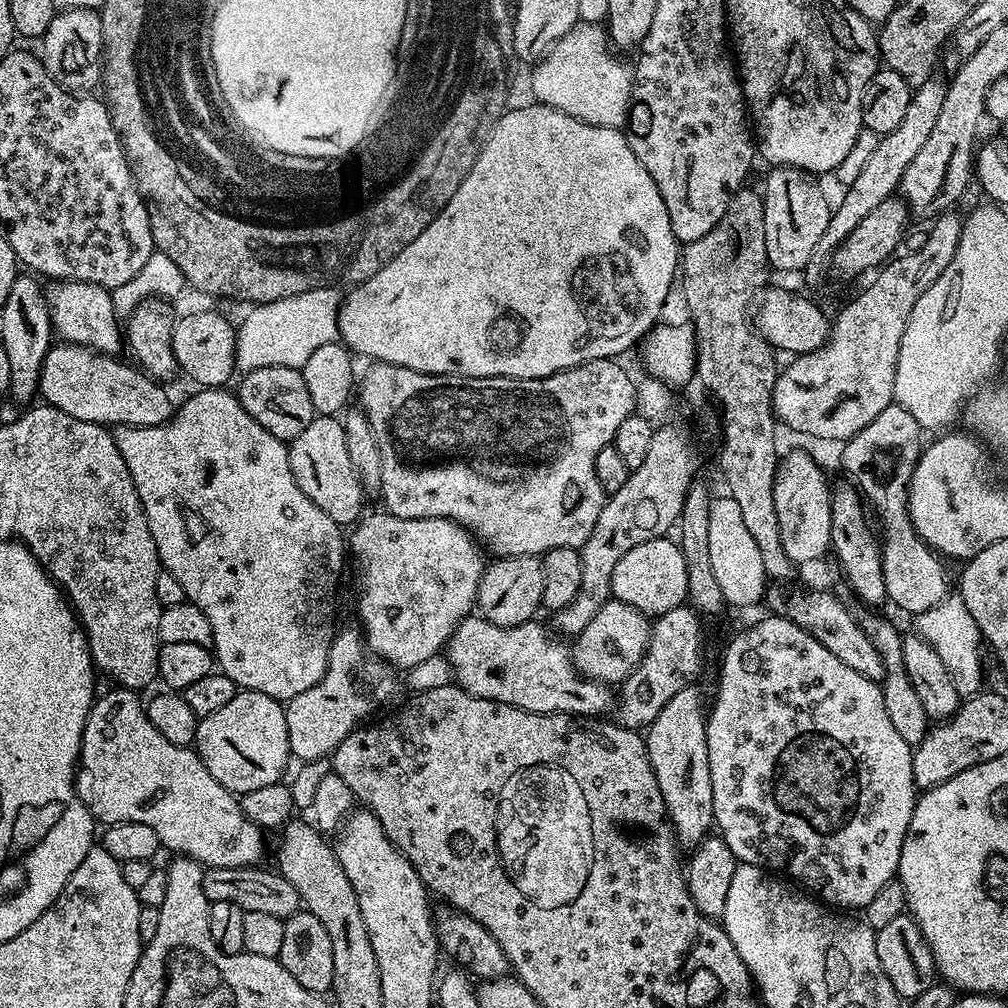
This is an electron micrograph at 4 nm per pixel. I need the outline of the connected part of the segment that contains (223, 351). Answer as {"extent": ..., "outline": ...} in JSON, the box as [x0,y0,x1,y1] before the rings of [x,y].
{"extent":[174,312,237,388],"outline":[[[192,312],[189,316],[181,315],[174,326],[174,358],[178,358],[181,373],[196,383],[200,388],[223,388],[229,382],[236,366],[236,333],[237,329],[224,316],[216,312]]]}

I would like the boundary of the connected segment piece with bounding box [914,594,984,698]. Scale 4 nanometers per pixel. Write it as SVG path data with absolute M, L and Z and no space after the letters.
M958 594L947 595L938 605L928 611L924 611L915 617L915 633L923 637L934 646L950 678L954 681L954 688L958 690L962 698L976 695L983 689L982 684L982 637L977 623L970 615L970 610L962 602Z

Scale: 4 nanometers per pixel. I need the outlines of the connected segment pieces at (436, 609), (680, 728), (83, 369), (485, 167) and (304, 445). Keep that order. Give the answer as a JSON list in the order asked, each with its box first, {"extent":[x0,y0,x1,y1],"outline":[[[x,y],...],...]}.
[{"extent":[346,510,486,670],"outline":[[[387,510],[379,511],[373,516],[365,515],[346,540],[351,555],[352,552],[356,555],[356,568],[360,571],[359,623],[365,645],[373,656],[387,660],[397,669],[407,670],[437,655],[447,645],[456,625],[476,608],[478,582],[486,567],[485,553],[472,533],[453,520],[407,520]]]},{"extent":[646,686,714,846],"outline":[[[696,686],[678,690],[662,710],[658,710],[658,718],[646,729],[646,743],[650,766],[654,770],[654,778],[658,778],[658,790],[662,790],[664,805],[668,811],[668,819],[676,829],[676,838],[681,845],[695,846],[704,841],[705,836],[713,831],[714,794],[710,786],[710,762],[708,761],[708,726],[706,723],[706,704],[700,697]]]},{"extent":[39,343,174,428],"outline":[[[57,343],[44,359],[39,395],[43,403],[66,410],[66,414],[82,422],[105,426],[129,424],[135,428],[167,424],[174,416],[169,389],[147,376],[139,367],[128,364],[123,364],[116,356],[103,356],[101,352],[91,352],[76,344]]]},{"extent":[338,103,682,378],"outline":[[[531,103],[525,108],[512,106],[507,109],[493,127],[465,180],[426,230],[392,262],[387,262],[384,269],[357,283],[353,292],[343,297],[338,336],[357,357],[369,356],[372,362],[406,366],[431,376],[546,378],[591,360],[620,358],[627,348],[635,344],[637,347],[656,327],[661,319],[660,311],[672,292],[672,283],[678,280],[682,245],[670,230],[670,214],[666,214],[666,202],[662,202],[654,178],[650,178],[646,166],[634,158],[634,150],[630,150],[627,135],[621,129],[590,126],[548,104]]]},{"extent":[288,415,366,526],"outline":[[[316,415],[310,426],[306,426],[298,438],[290,441],[288,457],[294,482],[302,486],[302,494],[306,494],[306,498],[310,498],[318,510],[330,514],[330,518],[341,526],[355,525],[361,519],[365,511],[366,493],[359,474],[354,470],[354,462],[350,462],[350,453],[346,451],[343,423],[336,416]]]}]

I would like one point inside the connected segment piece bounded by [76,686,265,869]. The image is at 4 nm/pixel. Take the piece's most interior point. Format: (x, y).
(127, 772)

